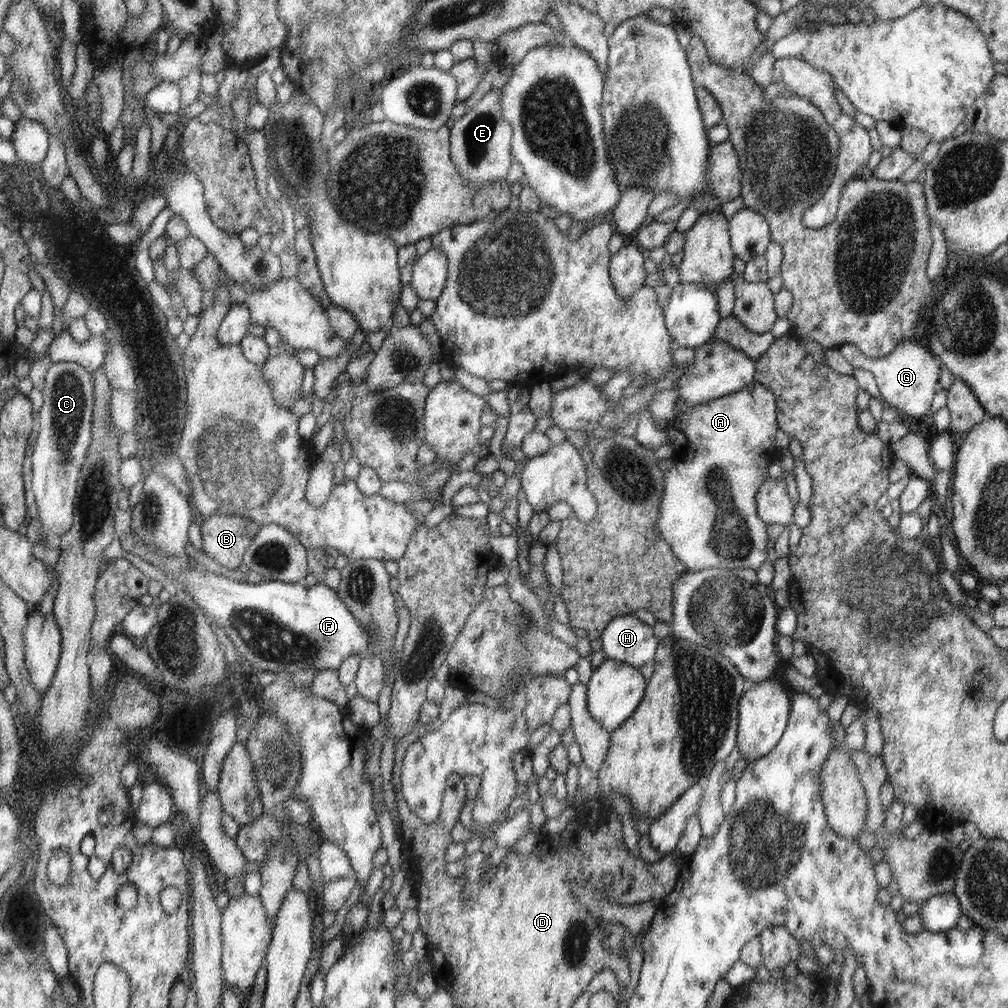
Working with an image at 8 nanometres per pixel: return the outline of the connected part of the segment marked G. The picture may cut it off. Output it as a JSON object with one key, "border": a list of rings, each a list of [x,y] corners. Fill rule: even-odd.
{"border":[[[902,341],[893,353],[882,359],[870,359],[852,344],[844,344],[838,350],[854,369],[866,370],[874,375],[882,394],[882,402],[899,412],[902,419],[931,413],[931,403],[937,394],[941,367],[936,362],[936,355],[930,352],[925,344]]]}

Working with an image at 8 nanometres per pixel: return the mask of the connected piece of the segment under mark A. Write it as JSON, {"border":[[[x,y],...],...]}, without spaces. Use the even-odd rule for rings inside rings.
{"border":[[[754,382],[741,392],[683,410],[680,428],[687,438],[685,447],[687,452],[686,456],[680,456],[674,460],[674,466],[666,470],[666,484],[662,493],[660,512],[658,512],[658,522],[654,527],[658,529],[658,539],[662,539],[662,542],[666,541],[673,553],[677,555],[678,561],[686,565],[686,568],[692,572],[706,569],[752,569],[756,571],[762,570],[762,566],[766,566],[766,562],[770,562],[770,550],[774,550],[775,544],[770,542],[769,523],[763,520],[757,512],[756,496],[761,486],[765,484],[766,480],[769,480],[768,466],[778,459],[782,450],[778,448],[778,430],[781,429],[781,424],[777,422],[775,398],[776,396],[768,387]]]}

